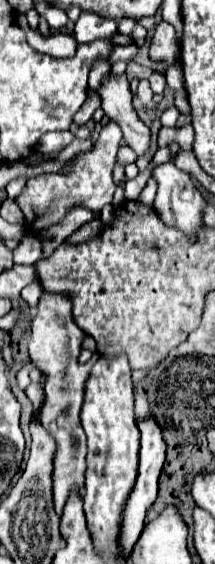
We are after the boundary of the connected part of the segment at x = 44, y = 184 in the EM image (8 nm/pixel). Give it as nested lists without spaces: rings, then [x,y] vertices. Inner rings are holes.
[[[108,122],[90,152],[78,154],[76,160],[70,164],[70,174],[40,174],[30,178],[16,198],[16,204],[24,212],[26,230],[32,234],[40,234],[52,224],[58,224],[74,204],[88,206],[94,214],[98,214],[106,204],[112,204],[114,198],[114,182],[112,182],[112,168],[116,162],[116,152],[122,140],[122,130],[116,122]]]

